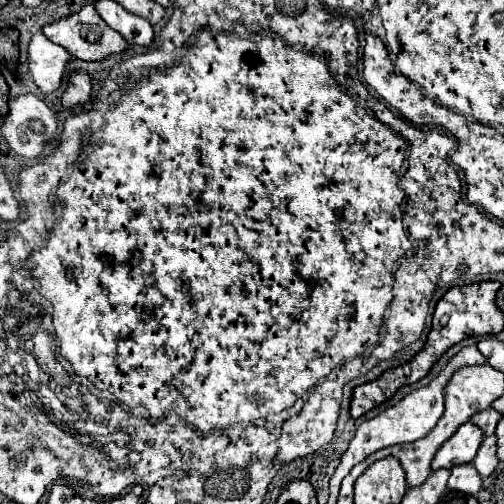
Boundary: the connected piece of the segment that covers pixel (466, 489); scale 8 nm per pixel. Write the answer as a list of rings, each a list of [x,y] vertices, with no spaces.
[[[460,464],[460,468],[452,468],[448,488],[464,494],[476,494],[482,488],[482,478],[472,464]]]

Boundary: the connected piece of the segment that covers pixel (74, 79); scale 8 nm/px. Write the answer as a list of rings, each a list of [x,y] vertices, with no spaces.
[[[82,70],[74,72],[70,76],[70,84],[68,90],[62,94],[62,106],[72,110],[78,106],[84,106],[90,102],[90,94],[92,94],[92,84],[90,84],[90,76]]]

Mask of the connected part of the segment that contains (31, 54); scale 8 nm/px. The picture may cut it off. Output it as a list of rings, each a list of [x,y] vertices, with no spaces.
[[[42,32],[32,36],[28,46],[28,64],[30,74],[42,92],[58,90],[70,60],[72,56],[66,48],[50,42]]]

